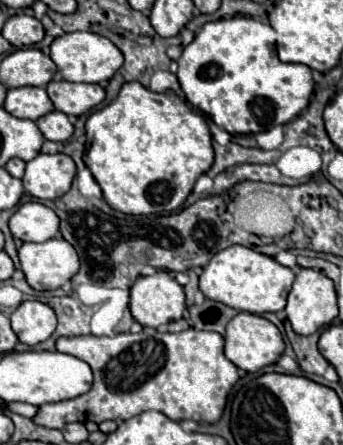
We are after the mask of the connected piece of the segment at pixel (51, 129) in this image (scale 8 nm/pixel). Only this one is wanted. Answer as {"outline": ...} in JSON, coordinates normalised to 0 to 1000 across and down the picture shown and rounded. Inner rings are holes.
{"outline":[[[152,249],[152,254],[128,258],[128,263],[117,263],[117,267],[105,272],[105,281],[111,281],[111,290],[122,294],[122,303],[128,303],[134,312],[146,312],[146,317],[192,317],[192,312],[204,312],[210,299],[216,299],[216,281],[210,281],[204,267],[198,267],[187,254],[175,254],[175,249]]]}

